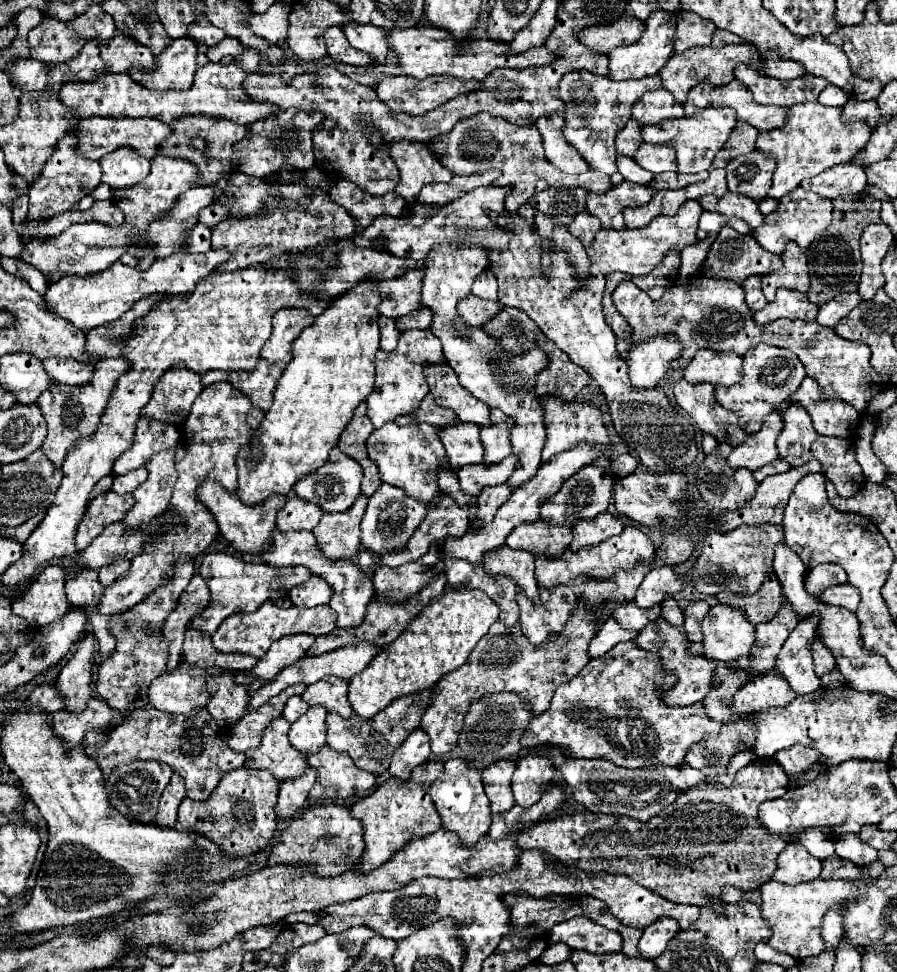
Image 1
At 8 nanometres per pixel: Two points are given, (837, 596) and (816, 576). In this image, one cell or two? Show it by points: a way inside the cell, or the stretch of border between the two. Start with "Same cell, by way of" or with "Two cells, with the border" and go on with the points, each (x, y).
Two cells, with the border (819, 599), (820, 596), (822, 596), (823, 591), (825, 589), (834, 586), (848, 584)

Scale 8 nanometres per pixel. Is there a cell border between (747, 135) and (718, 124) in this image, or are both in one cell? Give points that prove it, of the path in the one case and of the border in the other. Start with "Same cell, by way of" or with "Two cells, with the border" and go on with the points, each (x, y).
Two cells, with the border (711, 169), (713, 161), (727, 144), (738, 122)

